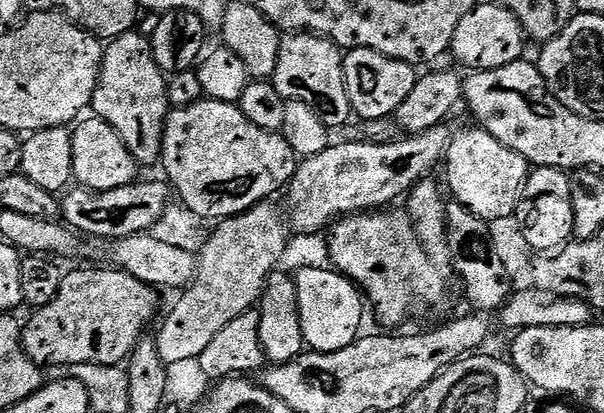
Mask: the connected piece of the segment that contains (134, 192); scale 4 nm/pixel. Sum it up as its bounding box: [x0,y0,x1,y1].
[62,181,170,239]

